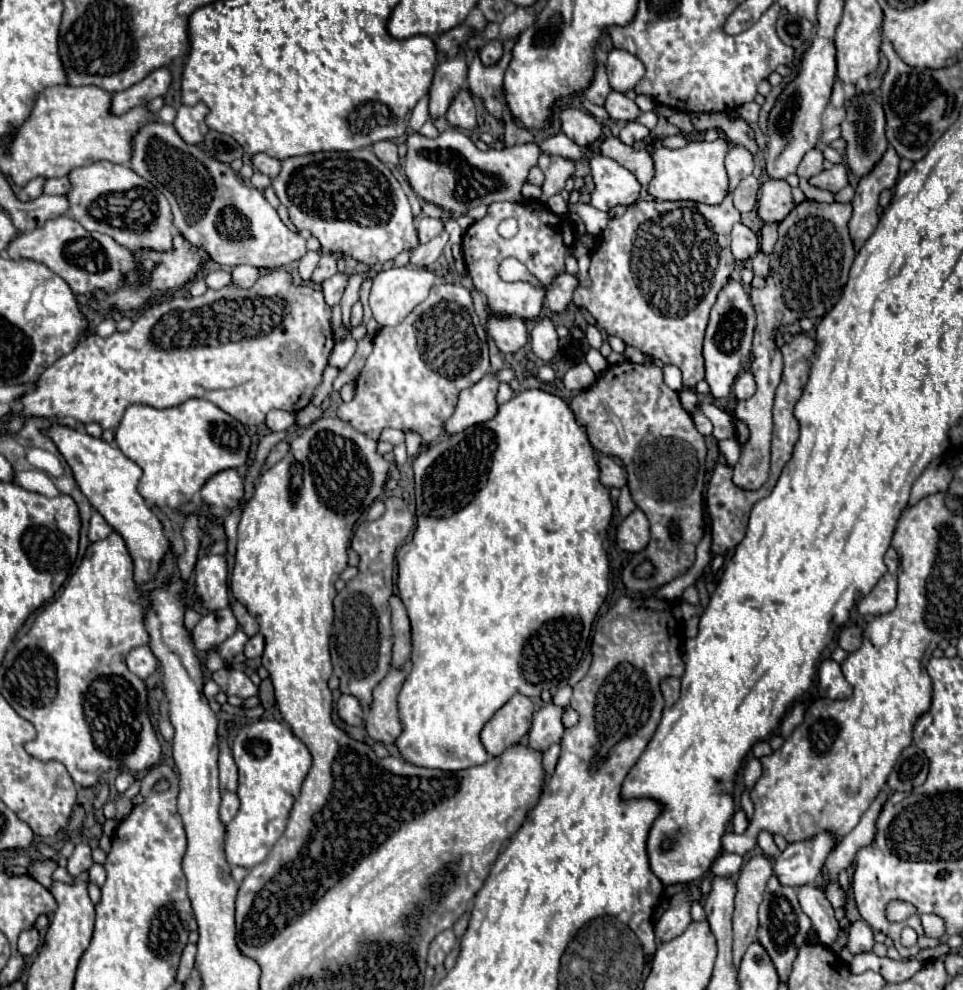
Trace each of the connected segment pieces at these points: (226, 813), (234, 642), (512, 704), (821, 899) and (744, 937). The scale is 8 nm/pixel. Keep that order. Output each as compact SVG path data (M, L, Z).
M225 792L225 794L223 794L223 800L221 800L221 810L219 810L221 822L227 826L227 824L235 818L237 810L239 810L239 798L237 798L237 794Z
M239 628L231 638L227 638L223 644L217 646L217 652L219 652L219 656L225 660L227 666L233 666L233 658L235 658L235 654L243 652L245 642L247 642L247 636L245 636L245 632Z
M515 694L505 706L501 706L481 730L481 744L487 754L495 758L509 746L521 744L531 728L533 712L535 708L531 698L523 694Z
M809 884L809 886L797 886L797 896L803 912L813 922L820 943L831 946L839 934L839 924L833 916L833 908L825 898L825 894L815 884Z
M761 854L743 864L737 876L737 896L733 912L733 964L739 966L747 946L757 938L757 908L763 900L763 890L773 864Z

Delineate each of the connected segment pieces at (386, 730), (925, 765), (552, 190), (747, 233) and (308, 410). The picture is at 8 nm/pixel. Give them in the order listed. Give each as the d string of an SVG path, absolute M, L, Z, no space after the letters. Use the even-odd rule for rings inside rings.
M405 664L403 670L393 670L383 678L383 682L373 690L373 704L367 712L365 724L367 732L375 742L395 744L401 736L401 720L397 710L397 694L411 672L411 664Z
M911 744L897 758L893 772L887 778L887 786L893 792L909 792L925 782L927 770L929 770L929 760L925 752L919 750L915 744Z
M541 156L539 158L539 168L545 174L545 182L541 186L543 194L539 198L541 204L545 204L553 194L559 194L565 188L565 180L573 174L575 164L567 158L561 156Z
M741 222L733 226L733 234L731 234L731 252L735 256L735 260L747 260L751 256L755 256L755 252L759 250L759 238L757 234L743 226Z
M309 404L303 410L296 413L297 426L305 427L313 423L315 420L318 420L323 414L321 407L313 406Z

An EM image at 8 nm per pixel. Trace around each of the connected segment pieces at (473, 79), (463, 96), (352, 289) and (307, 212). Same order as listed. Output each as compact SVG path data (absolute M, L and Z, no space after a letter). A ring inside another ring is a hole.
M511 38L509 42L511 42L511 46L505 44L503 58L491 66L485 66L479 60L477 50L473 50L471 60L469 60L469 76L467 76L471 92L485 100L485 108L495 118L501 118L505 122L511 122L511 112L507 108L505 94L503 94L503 74L505 74L507 64L511 62L511 50L513 50L517 38Z
M461 88L453 102L449 104L449 110L445 114L447 122L455 128L475 128L475 104L473 104L473 98L471 98L471 92Z
M369 270L365 274L353 274L349 278L349 284L345 288L345 294L343 294L343 300L341 300L341 310L343 310L343 326L349 330L351 324L349 324L349 312L351 312L351 306L359 300L359 284L367 278L367 276L375 276L375 270Z
M371 146L351 152L317 152L285 158L281 162L281 172L271 182L271 188L289 210L289 220L295 224L295 228L309 230L329 254L351 256L367 268L377 268L383 262L393 260L397 254L419 246L411 204L397 178L373 154Z

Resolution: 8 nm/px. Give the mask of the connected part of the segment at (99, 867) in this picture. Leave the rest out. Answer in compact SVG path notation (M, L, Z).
M93 864L91 868L89 868L89 880L91 880L91 884L95 884L95 886L103 886L105 884L105 866L103 864Z

